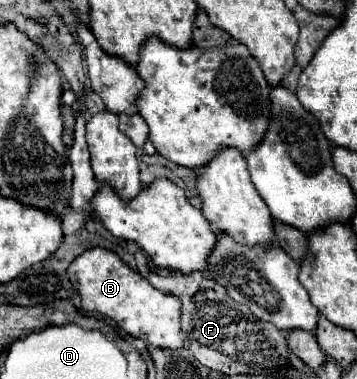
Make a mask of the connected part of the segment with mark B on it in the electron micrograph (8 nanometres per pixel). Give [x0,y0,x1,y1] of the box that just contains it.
[69,247,183,349]

